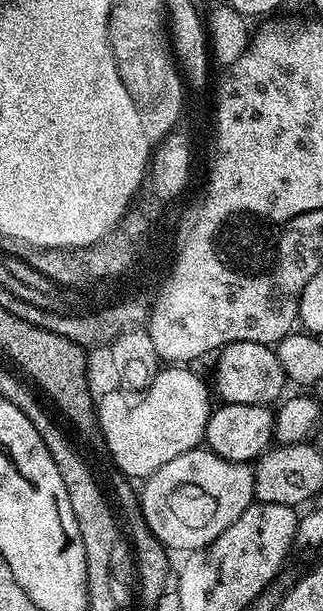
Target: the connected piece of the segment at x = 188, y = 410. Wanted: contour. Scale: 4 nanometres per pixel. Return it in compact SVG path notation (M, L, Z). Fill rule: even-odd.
M165 366L151 386L134 399L118 390L107 394L96 405L102 436L117 468L128 478L150 476L159 466L179 458L204 441L211 403L210 389L189 366Z

